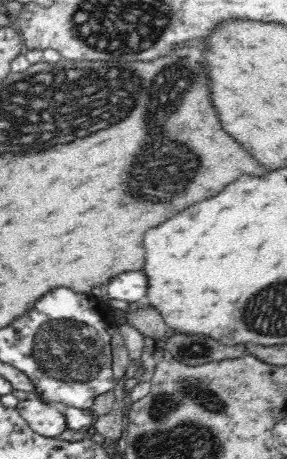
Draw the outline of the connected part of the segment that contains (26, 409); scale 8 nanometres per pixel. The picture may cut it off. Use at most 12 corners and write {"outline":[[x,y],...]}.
{"outline":[[34,396],[17,411],[38,435],[60,438],[68,428],[62,407]]}

